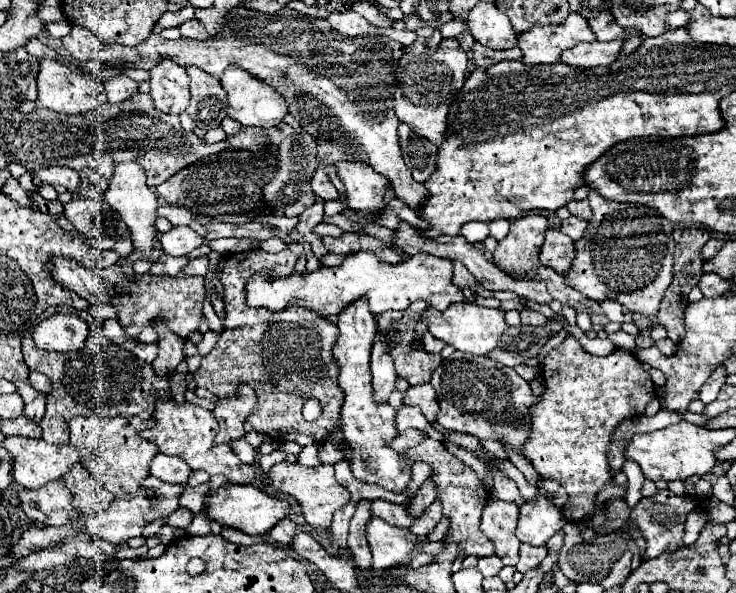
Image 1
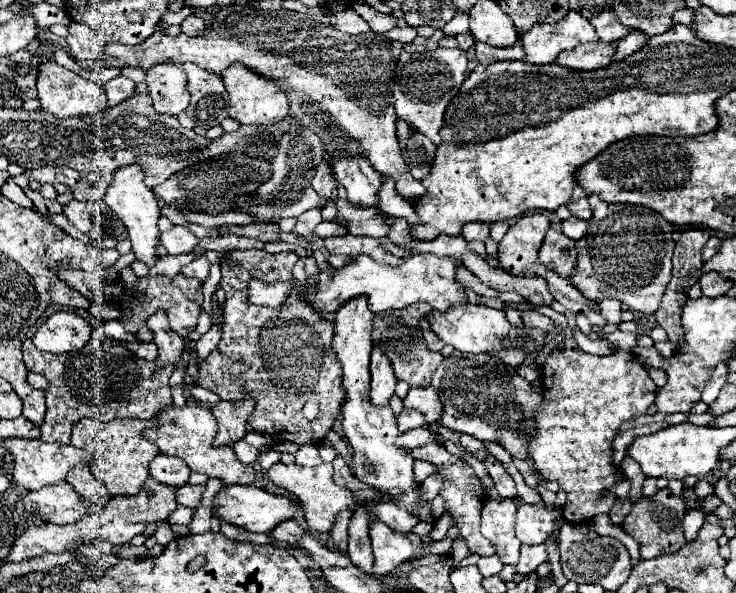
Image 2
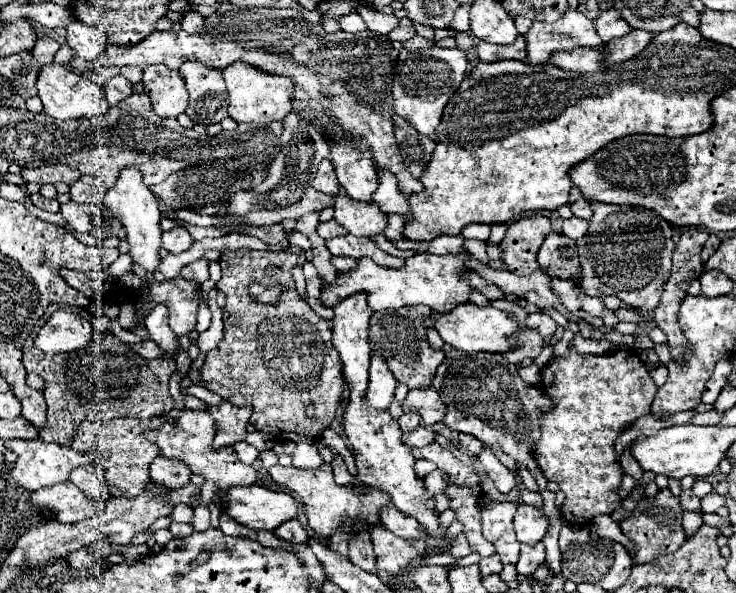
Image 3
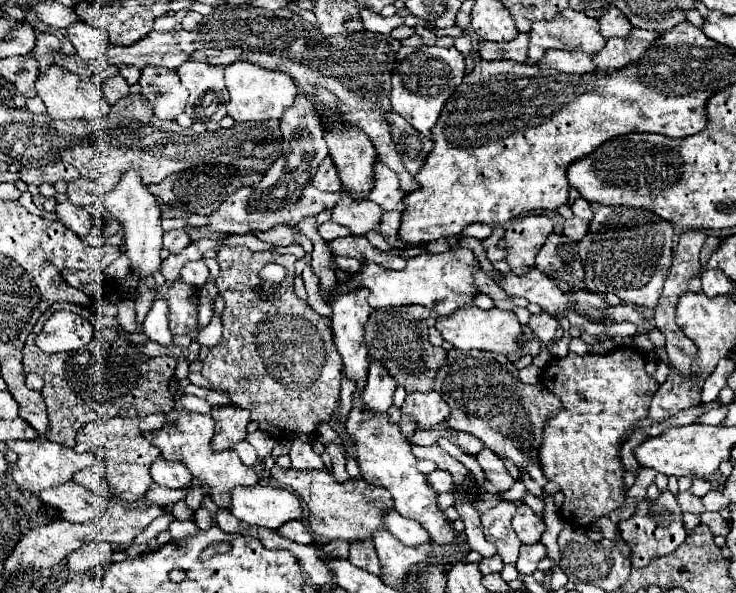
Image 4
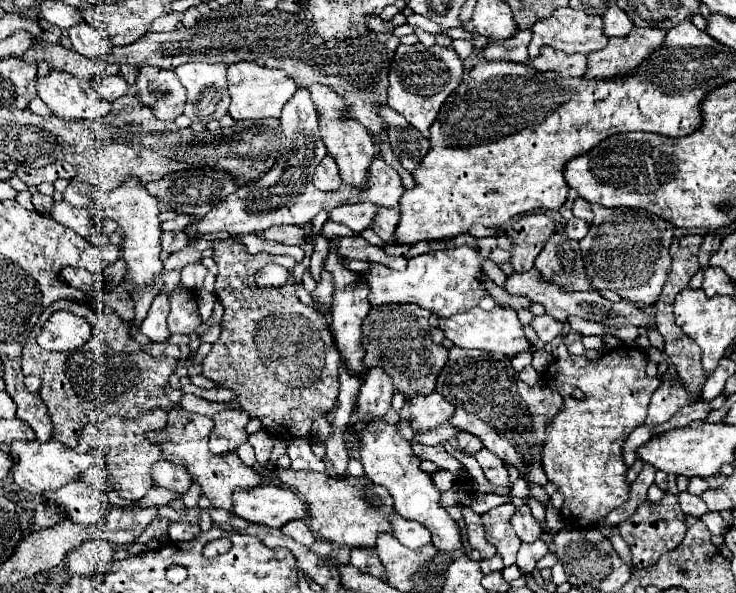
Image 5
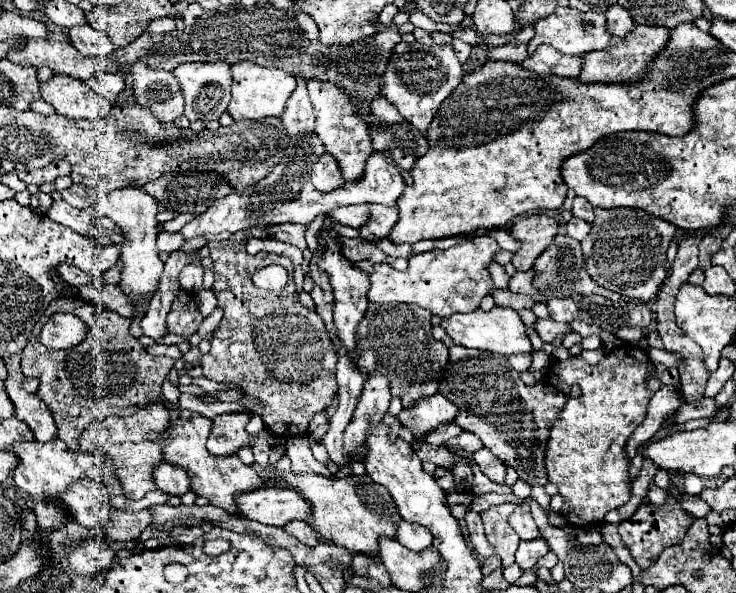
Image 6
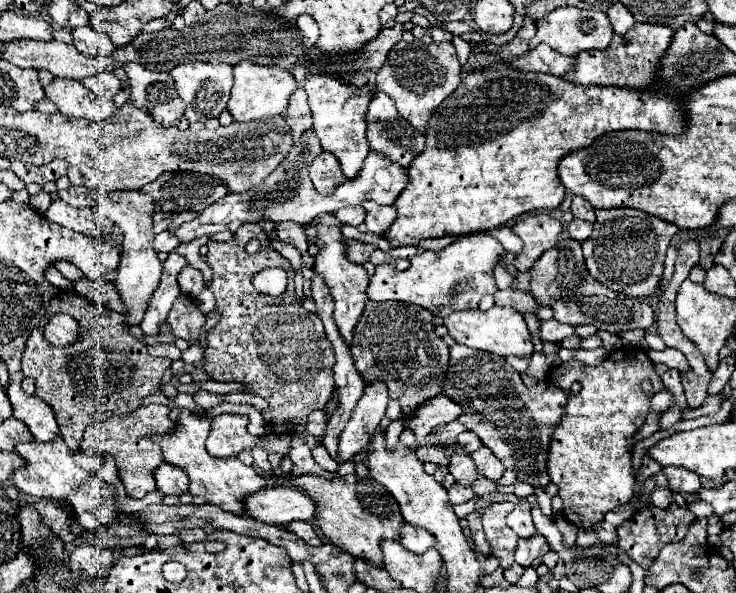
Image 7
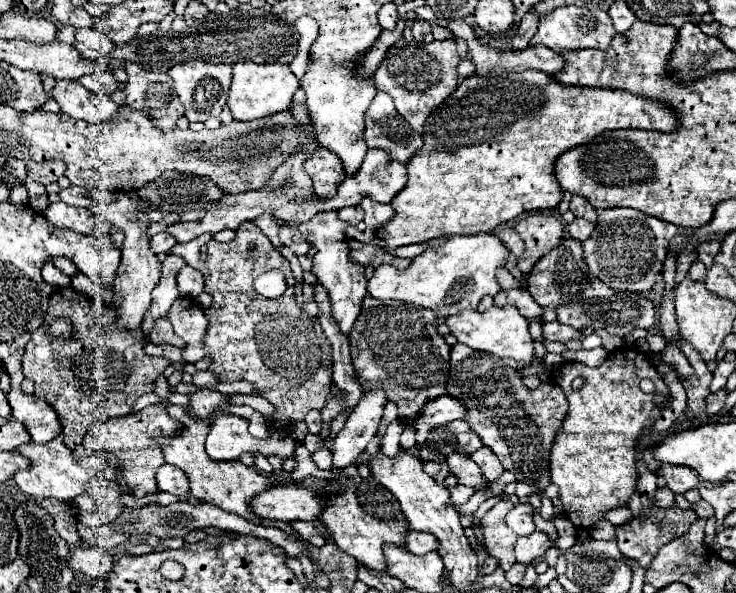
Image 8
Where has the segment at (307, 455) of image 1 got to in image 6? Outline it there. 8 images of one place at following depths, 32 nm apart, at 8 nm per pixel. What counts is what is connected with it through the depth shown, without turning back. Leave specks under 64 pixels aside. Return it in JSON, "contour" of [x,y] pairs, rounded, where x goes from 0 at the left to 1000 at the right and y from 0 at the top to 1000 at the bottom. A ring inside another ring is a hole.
{"contour":[[[402,735],[394,739],[391,755],[389,755],[391,772],[397,776],[397,793],[399,796],[432,796],[432,799],[446,799],[443,786],[435,782],[418,752],[418,739],[416,735]]]}

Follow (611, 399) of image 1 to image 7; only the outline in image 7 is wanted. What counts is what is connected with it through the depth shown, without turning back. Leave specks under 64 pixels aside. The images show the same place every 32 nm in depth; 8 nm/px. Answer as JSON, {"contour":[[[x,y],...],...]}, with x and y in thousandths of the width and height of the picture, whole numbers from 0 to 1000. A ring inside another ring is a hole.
{"contour":[[[856,583],[829,594],[818,607],[818,614],[807,621],[796,617],[793,610],[783,604],[769,607],[747,621],[742,641],[772,664],[766,702],[761,705],[758,718],[750,728],[750,745],[745,759],[745,779],[742,779],[745,803],[747,803],[747,813],[758,820],[758,833],[766,843],[766,853],[764,853],[766,874],[785,890],[802,894],[807,884],[821,877],[823,863],[856,847],[859,830],[861,830],[861,796],[859,796],[859,769],[853,762],[853,752],[864,725],[875,715],[880,691],[883,691],[883,661],[872,658],[872,644],[883,641],[886,661],[897,661],[902,648],[897,634],[889,627],[889,614],[883,610],[880,597],[872,587],[856,587]],[[780,644],[788,644],[791,651],[788,664],[783,668],[777,668],[777,658],[774,658]]]}

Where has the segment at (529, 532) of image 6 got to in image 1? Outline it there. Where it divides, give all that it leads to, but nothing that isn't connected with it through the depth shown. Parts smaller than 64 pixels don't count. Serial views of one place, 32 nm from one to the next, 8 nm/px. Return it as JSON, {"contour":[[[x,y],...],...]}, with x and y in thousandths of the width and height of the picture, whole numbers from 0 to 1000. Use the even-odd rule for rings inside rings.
{"contour":[[[731,830],[723,847],[707,853],[701,904],[707,914],[723,921],[739,921],[766,884],[769,877],[764,860],[753,853],[747,836]]]}

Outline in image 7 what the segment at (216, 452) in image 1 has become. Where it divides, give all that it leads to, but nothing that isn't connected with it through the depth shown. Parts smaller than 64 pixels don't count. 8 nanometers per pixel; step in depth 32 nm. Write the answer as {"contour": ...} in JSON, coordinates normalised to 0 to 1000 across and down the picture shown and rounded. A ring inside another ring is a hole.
{"contour":[[[242,686],[232,688],[230,702],[239,718],[231,732],[212,739],[212,745],[217,749],[217,755],[223,762],[223,776],[228,782],[236,782],[236,786],[247,789],[255,799],[258,833],[274,836],[274,840],[283,843],[283,850],[293,850],[307,863],[334,870],[332,853],[329,853],[332,836],[361,823],[361,809],[342,786],[329,782],[323,772],[318,772],[318,776],[291,776],[291,769],[283,769],[277,745],[283,739],[285,708],[280,702],[269,702],[255,690]]]}

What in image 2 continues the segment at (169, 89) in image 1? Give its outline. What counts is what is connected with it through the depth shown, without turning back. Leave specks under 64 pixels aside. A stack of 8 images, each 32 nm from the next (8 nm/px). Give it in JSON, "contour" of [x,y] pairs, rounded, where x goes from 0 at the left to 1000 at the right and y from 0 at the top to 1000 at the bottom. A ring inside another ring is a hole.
{"contour":[[[215,108],[198,125],[201,159],[209,169],[212,189],[242,196],[255,182],[258,155],[253,148],[253,121],[247,121],[245,111]]]}

